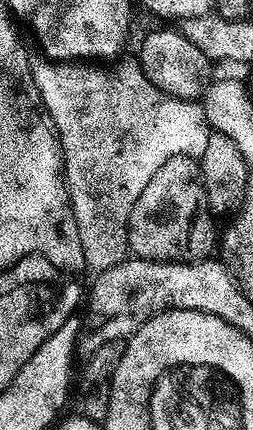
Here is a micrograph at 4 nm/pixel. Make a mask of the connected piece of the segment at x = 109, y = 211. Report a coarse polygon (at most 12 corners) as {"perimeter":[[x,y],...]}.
{"perimeter":[[32,57],[84,264],[130,256],[158,167],[197,159],[200,101],[138,67]]}

